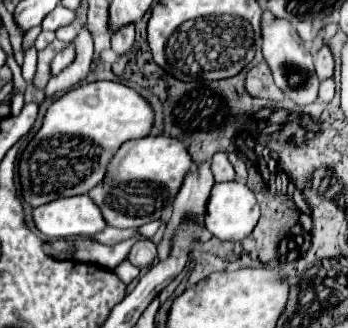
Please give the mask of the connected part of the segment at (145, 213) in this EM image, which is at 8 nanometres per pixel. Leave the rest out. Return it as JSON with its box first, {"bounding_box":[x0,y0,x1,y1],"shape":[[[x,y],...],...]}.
{"bounding_box":[89,136,191,228],"shape":[[[147,136],[139,140],[125,142],[111,166],[107,168],[107,178],[89,192],[91,200],[101,208],[103,218],[115,228],[139,228],[161,216],[169,216],[171,204],[183,184],[185,174],[191,170],[191,156],[183,142],[167,136]]]}

